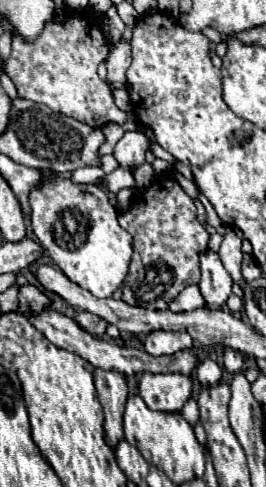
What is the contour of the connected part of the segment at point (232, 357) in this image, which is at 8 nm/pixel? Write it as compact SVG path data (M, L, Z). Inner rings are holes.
M226 348L226 352L224 352L224 366L226 366L228 372L236 374L236 372L244 370L244 364L246 362L244 362L244 356L240 352L236 352L232 348Z

